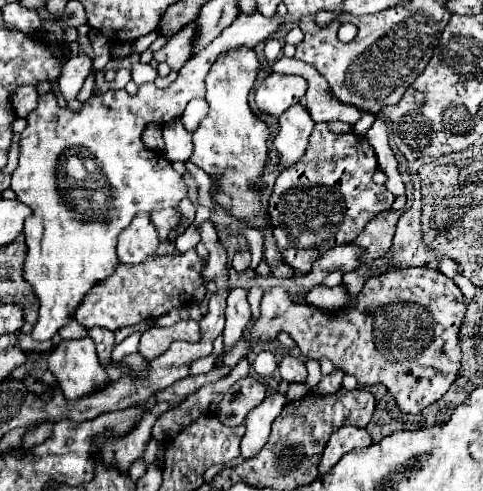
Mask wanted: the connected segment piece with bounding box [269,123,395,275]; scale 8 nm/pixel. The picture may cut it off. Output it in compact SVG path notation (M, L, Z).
M327 123L315 125L309 137L307 153L301 157L301 161L297 161L297 165L291 165L289 169L281 171L269 199L273 237L281 251L283 263L293 267L301 275L305 275L311 271L311 265L317 257L321 257L325 251L337 245L351 243L371 219L391 209L395 197L385 189L385 185L373 183L371 175L375 173L375 169L377 169L377 157L365 135L357 135L357 133L335 135L329 131Z

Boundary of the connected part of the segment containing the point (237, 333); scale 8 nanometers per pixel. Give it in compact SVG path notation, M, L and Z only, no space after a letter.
M231 289L227 297L227 325L223 331L223 351L235 347L235 343L241 339L245 327L251 321L251 309L247 303L247 291L245 289Z

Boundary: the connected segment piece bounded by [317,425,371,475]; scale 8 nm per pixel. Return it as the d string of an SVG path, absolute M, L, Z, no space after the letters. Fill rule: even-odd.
M345 425L341 429L337 429L335 433L331 433L323 453L321 453L321 459L319 459L319 465L317 465L317 471L319 475L327 473L345 453L357 449L357 447L365 447L371 443L371 437L365 429L361 427L353 427L353 425Z

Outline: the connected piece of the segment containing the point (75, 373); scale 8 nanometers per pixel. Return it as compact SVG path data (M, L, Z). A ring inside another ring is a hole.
M91 337L61 341L49 357L49 371L63 389L65 399L79 399L103 387L109 381L105 367L99 363Z

